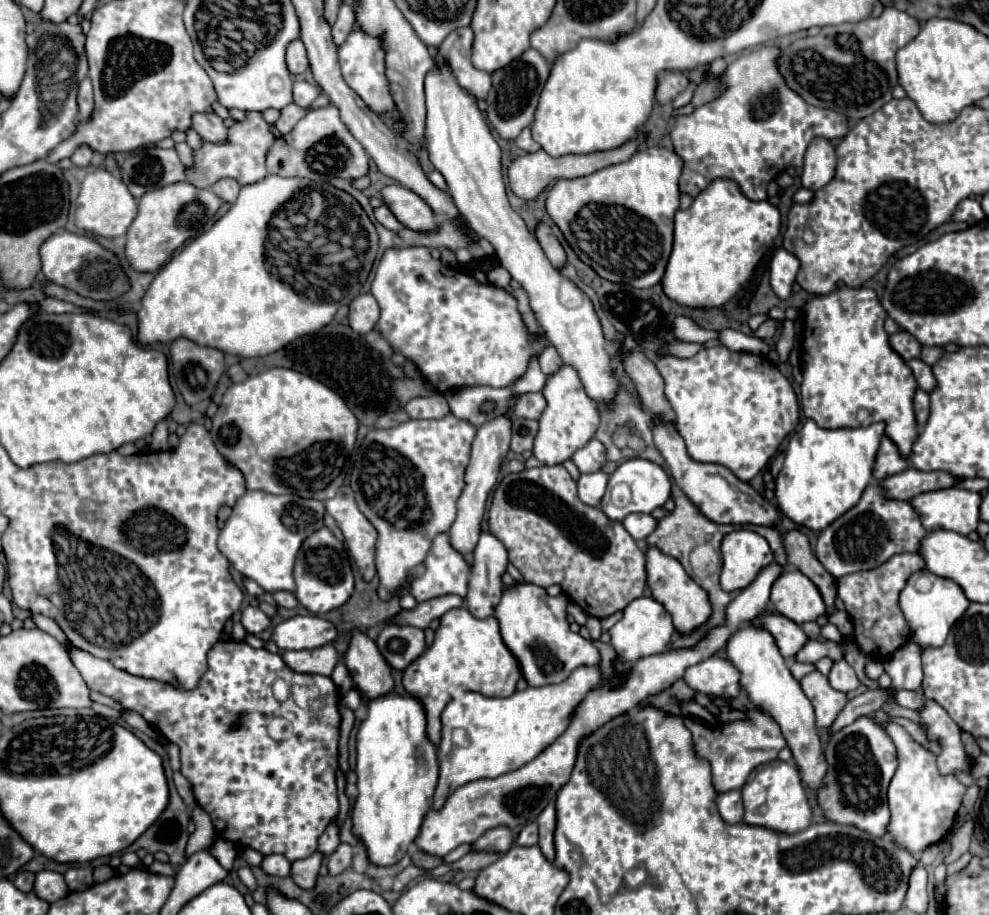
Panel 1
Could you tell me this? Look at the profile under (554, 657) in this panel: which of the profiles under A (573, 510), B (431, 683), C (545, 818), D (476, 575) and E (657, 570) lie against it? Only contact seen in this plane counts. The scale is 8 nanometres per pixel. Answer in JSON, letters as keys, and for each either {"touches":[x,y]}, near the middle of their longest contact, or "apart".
{"A":{"touches":[536,585]},"B":{"touches":[507,645]},"C":"apart","D":{"touches":[499,600]},"E":"apart"}

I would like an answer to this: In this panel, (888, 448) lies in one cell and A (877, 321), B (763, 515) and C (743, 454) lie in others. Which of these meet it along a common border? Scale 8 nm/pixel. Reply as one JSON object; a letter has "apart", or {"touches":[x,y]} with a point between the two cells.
{"A":{"touches":[895,445]},"B":"apart","C":"apart"}

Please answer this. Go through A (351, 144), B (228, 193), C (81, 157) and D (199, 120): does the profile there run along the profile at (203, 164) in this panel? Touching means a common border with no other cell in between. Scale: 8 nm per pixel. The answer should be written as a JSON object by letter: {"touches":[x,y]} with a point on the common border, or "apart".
{"A":{"touches":[267,156]},"B":{"touches":[227,177]},"C":"apart","D":{"touches":[217,142]}}

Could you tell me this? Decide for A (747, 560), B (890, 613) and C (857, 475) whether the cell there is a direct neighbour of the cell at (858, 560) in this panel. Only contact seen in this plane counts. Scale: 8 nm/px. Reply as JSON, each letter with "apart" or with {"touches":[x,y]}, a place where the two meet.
{"A":"apart","B":{"touches":[878,565]},"C":{"touches":[848,509]}}

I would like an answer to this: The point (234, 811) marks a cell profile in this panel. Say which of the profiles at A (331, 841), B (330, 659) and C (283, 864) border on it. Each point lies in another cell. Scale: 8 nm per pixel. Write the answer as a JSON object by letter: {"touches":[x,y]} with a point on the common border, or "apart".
{"A":{"touches":[322,833]},"B":{"touches":[298,671]},"C":{"touches":[281,855]}}

